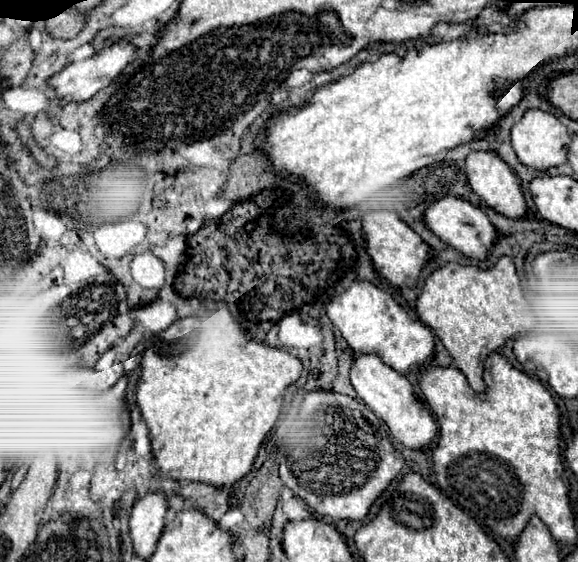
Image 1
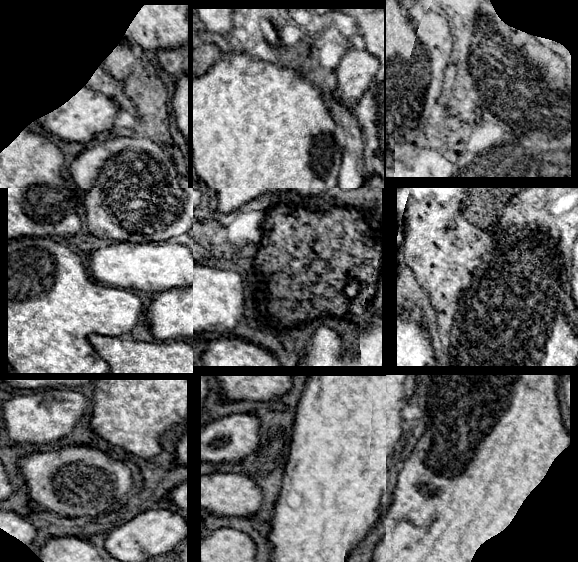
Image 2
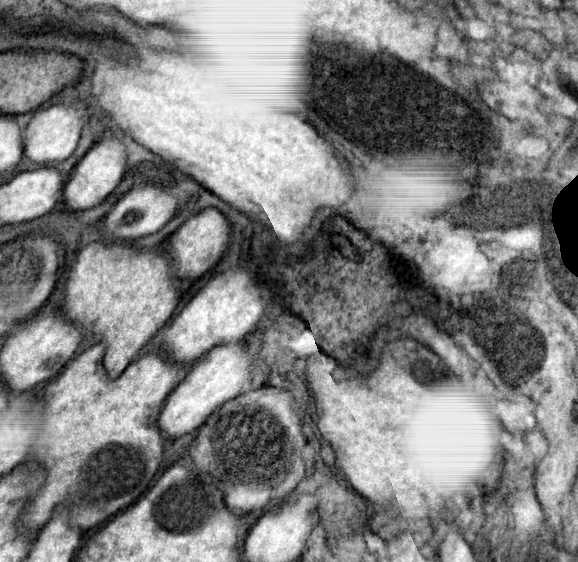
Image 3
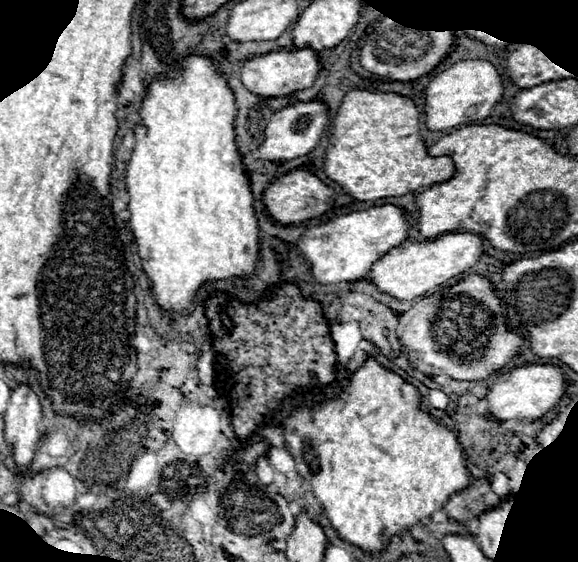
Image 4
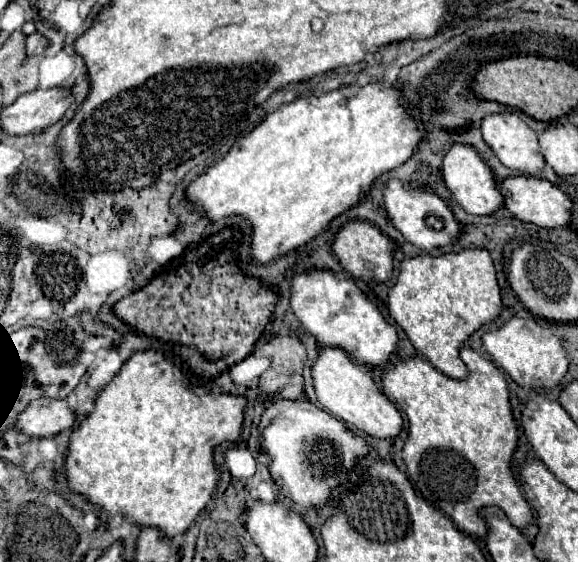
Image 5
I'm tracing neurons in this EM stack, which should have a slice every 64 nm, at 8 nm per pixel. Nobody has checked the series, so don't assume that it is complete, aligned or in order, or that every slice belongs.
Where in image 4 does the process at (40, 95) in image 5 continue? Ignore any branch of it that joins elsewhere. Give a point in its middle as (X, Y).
(24, 415)

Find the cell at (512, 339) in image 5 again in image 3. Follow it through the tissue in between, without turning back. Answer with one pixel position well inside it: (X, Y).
(27, 359)

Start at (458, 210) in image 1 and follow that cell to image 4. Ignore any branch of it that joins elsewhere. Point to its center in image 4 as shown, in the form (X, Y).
(293, 131)

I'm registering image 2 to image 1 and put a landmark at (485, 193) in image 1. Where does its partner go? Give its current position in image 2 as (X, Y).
(222, 480)

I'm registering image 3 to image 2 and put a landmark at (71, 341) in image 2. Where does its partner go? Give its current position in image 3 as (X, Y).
(92, 395)

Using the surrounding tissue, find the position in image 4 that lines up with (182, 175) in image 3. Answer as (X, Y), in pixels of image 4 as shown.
(246, 149)

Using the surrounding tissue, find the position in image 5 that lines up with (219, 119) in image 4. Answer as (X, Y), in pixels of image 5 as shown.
(406, 149)

